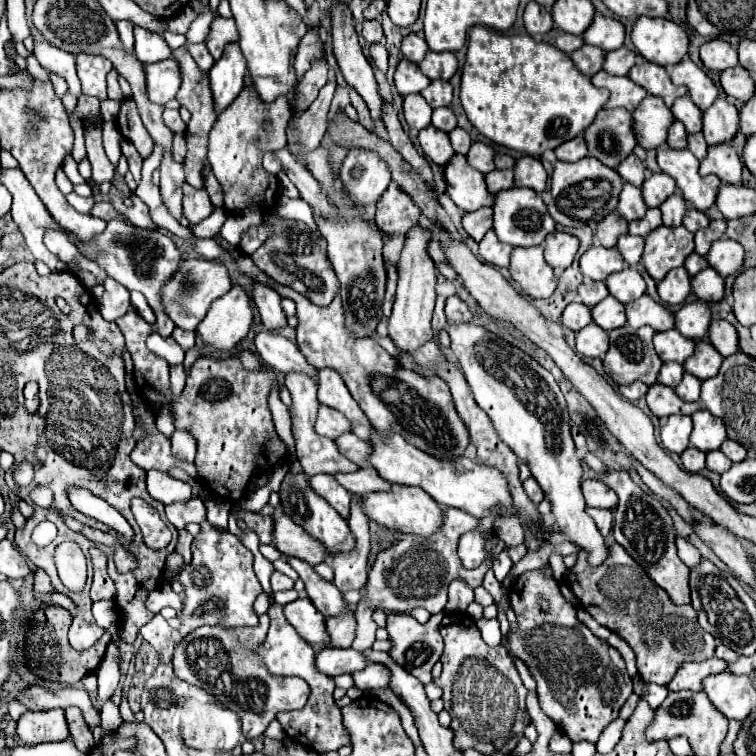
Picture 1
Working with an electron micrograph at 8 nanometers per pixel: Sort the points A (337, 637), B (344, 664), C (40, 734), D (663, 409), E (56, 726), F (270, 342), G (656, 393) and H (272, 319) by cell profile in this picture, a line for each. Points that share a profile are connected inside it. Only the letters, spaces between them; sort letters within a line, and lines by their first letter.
A
B
C E
D G
F
H

